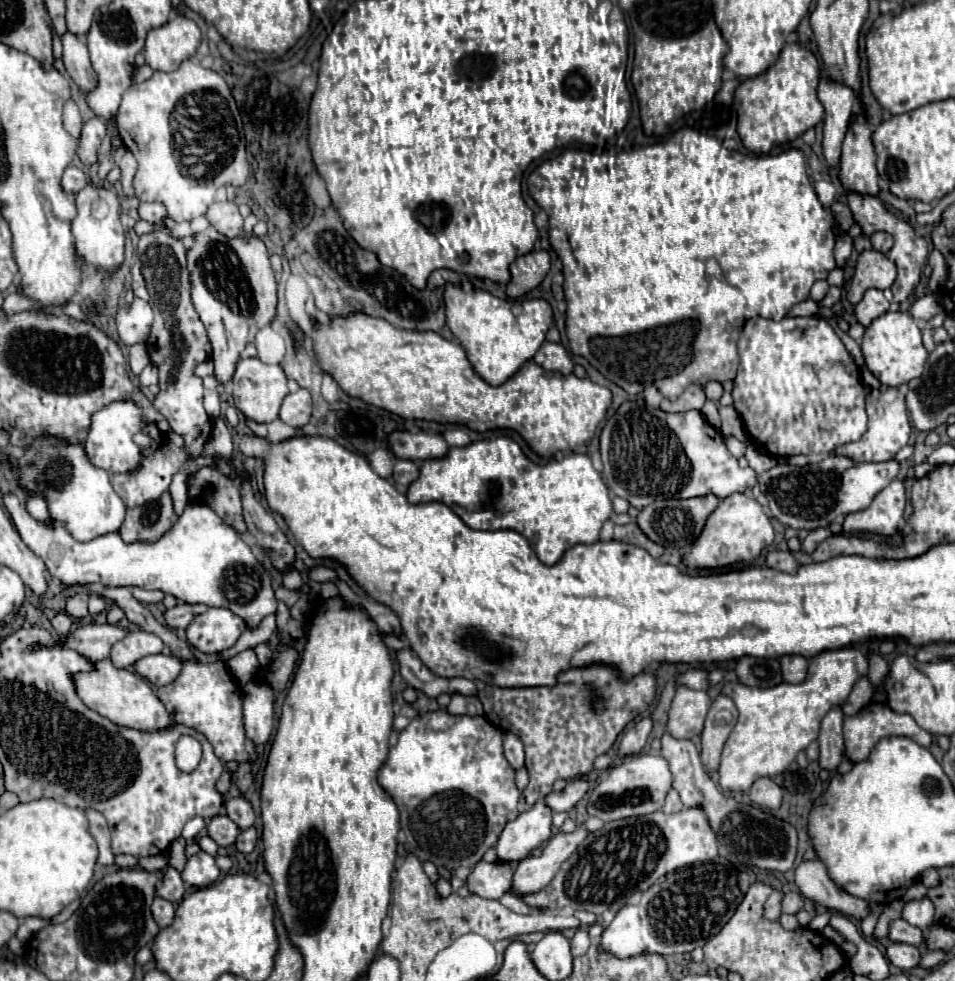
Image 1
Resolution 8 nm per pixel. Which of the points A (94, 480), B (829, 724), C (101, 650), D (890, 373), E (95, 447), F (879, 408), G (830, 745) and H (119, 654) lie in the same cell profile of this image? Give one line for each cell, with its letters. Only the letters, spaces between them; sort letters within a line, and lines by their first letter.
A
B G
C
D
E
F
H

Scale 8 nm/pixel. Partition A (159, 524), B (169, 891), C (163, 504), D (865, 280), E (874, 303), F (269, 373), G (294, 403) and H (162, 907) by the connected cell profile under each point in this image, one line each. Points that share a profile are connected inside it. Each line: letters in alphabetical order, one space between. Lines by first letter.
A C
B
D
E
F
G
H

